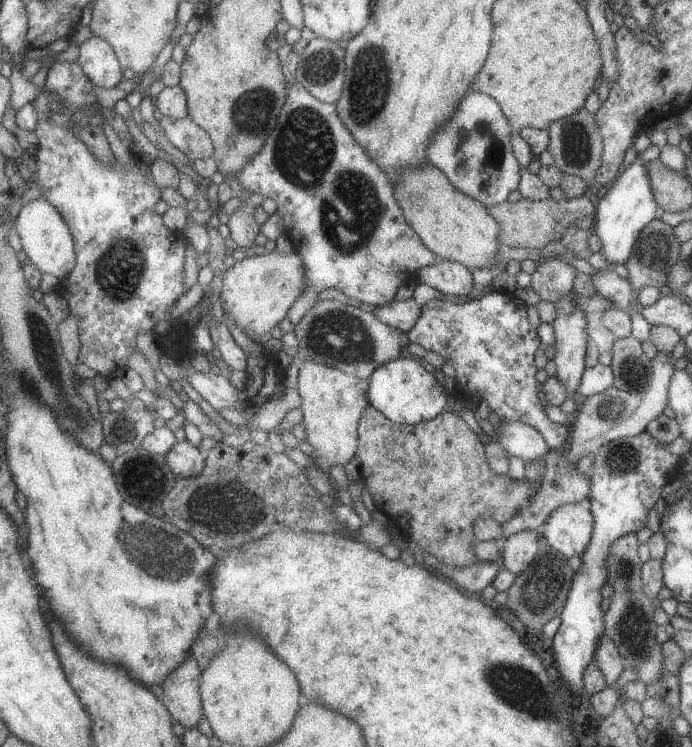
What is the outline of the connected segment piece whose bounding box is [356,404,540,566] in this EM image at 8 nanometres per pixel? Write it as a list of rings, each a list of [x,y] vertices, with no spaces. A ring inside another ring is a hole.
[[[369,404],[368,409],[365,410],[364,418],[361,418],[360,423],[360,446],[357,448],[356,457],[360,462],[360,473],[361,480],[364,481],[368,487],[369,493],[374,499],[376,509],[381,513],[386,514],[391,521],[396,518],[403,518],[409,524],[409,539],[416,541],[417,544],[422,548],[422,551],[429,552],[433,556],[437,556],[443,562],[448,563],[449,566],[469,566],[473,562],[477,562],[477,558],[473,552],[474,536],[472,534],[472,527],[475,525],[477,518],[491,518],[498,524],[501,522],[508,522],[509,518],[513,517],[513,514],[517,513],[517,510],[521,508],[527,508],[527,502],[535,496],[535,492],[539,490],[540,484],[531,484],[525,480],[518,480],[516,478],[507,476],[497,475],[492,471],[492,468],[488,466],[487,456],[484,454],[485,446],[480,442],[477,435],[475,435],[469,426],[463,422],[457,414],[450,412],[447,409],[445,412],[441,412],[437,418],[427,422],[421,422],[415,426],[396,424],[393,420],[390,420],[381,412],[377,410],[375,406]]]

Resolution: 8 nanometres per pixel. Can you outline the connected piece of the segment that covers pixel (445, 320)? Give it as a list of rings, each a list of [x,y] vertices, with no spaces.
[[[493,290],[478,299],[464,304],[451,304],[443,300],[429,300],[423,305],[423,314],[415,327],[408,333],[411,342],[441,355],[445,362],[456,372],[455,390],[461,390],[479,402],[485,401],[487,407],[494,412],[501,422],[523,422],[541,434],[548,450],[563,452],[569,442],[569,428],[551,422],[544,412],[545,406],[537,396],[540,386],[536,381],[537,367],[534,354],[541,342],[536,330],[527,320],[527,305],[514,298],[513,293],[506,290]]]

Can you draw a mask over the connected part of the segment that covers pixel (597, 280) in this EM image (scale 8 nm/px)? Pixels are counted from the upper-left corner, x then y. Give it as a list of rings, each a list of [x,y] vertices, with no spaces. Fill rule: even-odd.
[[[610,268],[597,270],[597,274],[590,276],[591,284],[595,286],[597,295],[608,299],[611,307],[631,314],[639,307],[638,293],[625,279],[620,278]]]

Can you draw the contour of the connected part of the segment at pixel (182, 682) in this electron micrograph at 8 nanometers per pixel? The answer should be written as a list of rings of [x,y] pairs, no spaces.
[[[191,654],[177,670],[169,674],[163,682],[162,701],[169,708],[173,719],[186,729],[197,728],[204,716],[204,700],[202,699],[200,663]]]

